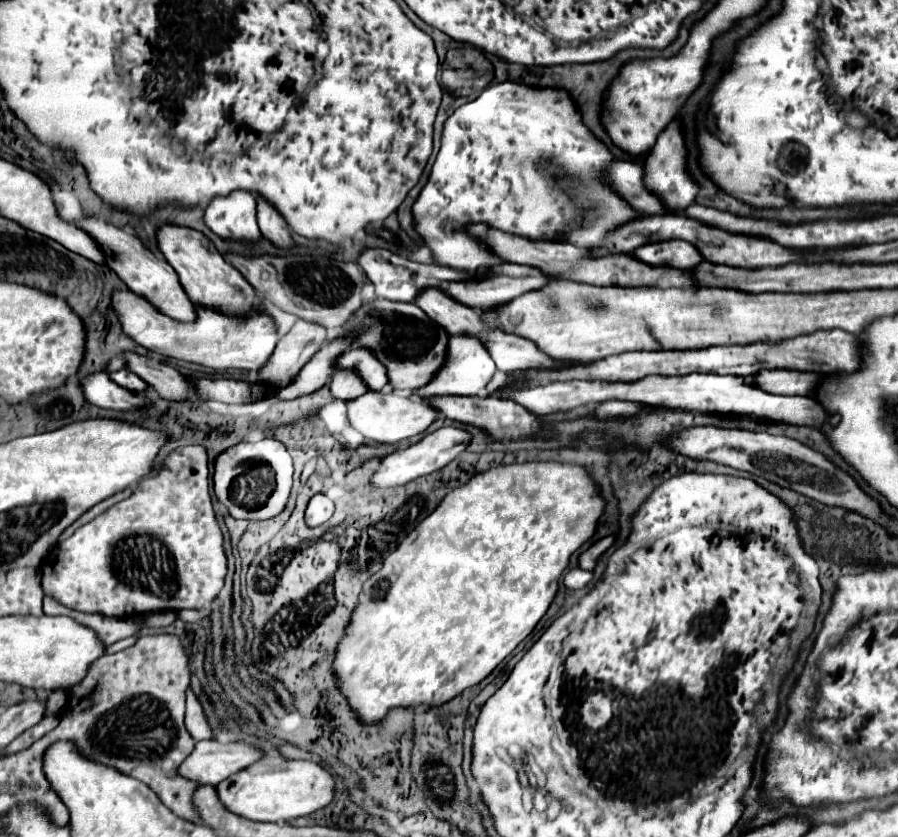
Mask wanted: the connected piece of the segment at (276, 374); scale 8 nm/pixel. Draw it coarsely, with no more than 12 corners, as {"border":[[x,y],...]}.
{"border":[[297,320],[257,380],[285,386],[321,348],[327,330]]}

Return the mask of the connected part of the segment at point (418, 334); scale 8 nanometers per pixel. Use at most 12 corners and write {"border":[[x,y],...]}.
{"border":[[379,298],[345,332],[399,390],[447,360],[447,330],[411,302]]}

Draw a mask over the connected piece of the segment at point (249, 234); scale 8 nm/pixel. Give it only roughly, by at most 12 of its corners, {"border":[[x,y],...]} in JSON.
{"border":[[215,196],[205,222],[221,238],[257,240],[255,196]]}

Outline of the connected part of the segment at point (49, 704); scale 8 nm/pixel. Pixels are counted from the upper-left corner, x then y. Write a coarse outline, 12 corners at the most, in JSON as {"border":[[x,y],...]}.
{"border":[[57,691],[45,702],[46,715],[61,713],[68,704],[68,695]]}

